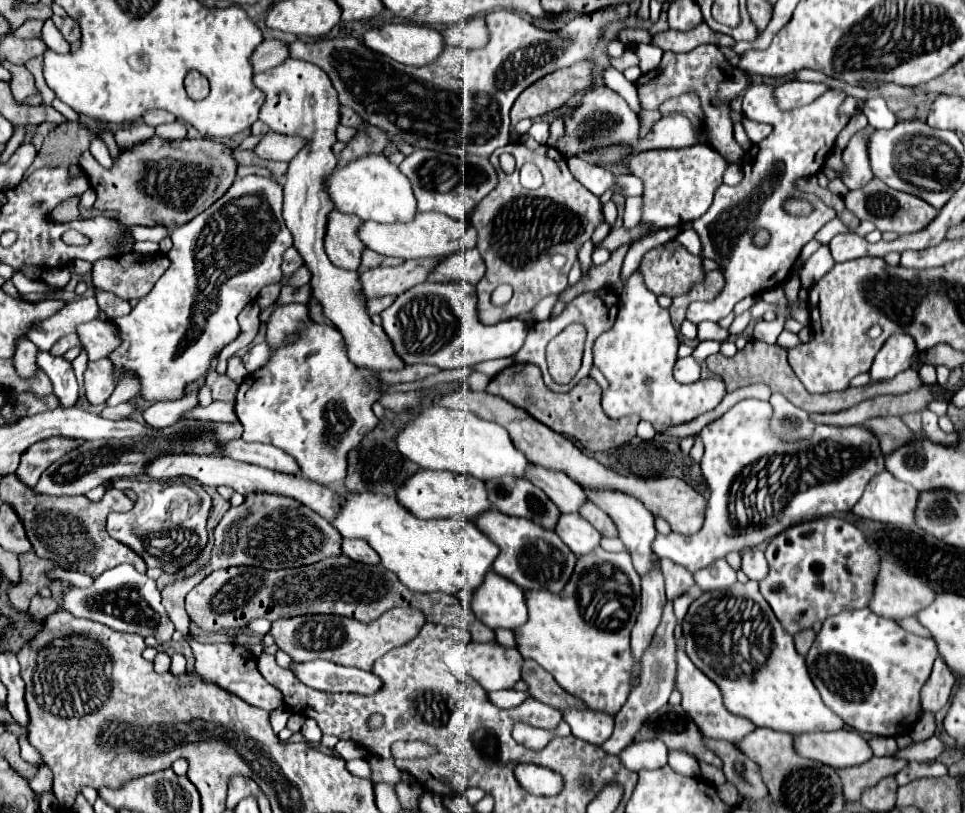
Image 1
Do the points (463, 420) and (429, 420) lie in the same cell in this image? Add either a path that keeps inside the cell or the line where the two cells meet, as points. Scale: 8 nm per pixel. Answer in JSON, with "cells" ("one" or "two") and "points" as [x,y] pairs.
{"cells":"one","points":[[446,421]]}

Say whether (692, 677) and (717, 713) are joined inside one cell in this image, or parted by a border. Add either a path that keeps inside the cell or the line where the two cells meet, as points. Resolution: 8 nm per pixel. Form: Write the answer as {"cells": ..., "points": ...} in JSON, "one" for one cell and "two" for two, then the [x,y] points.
{"cells":"one","points":[[699,700]]}

